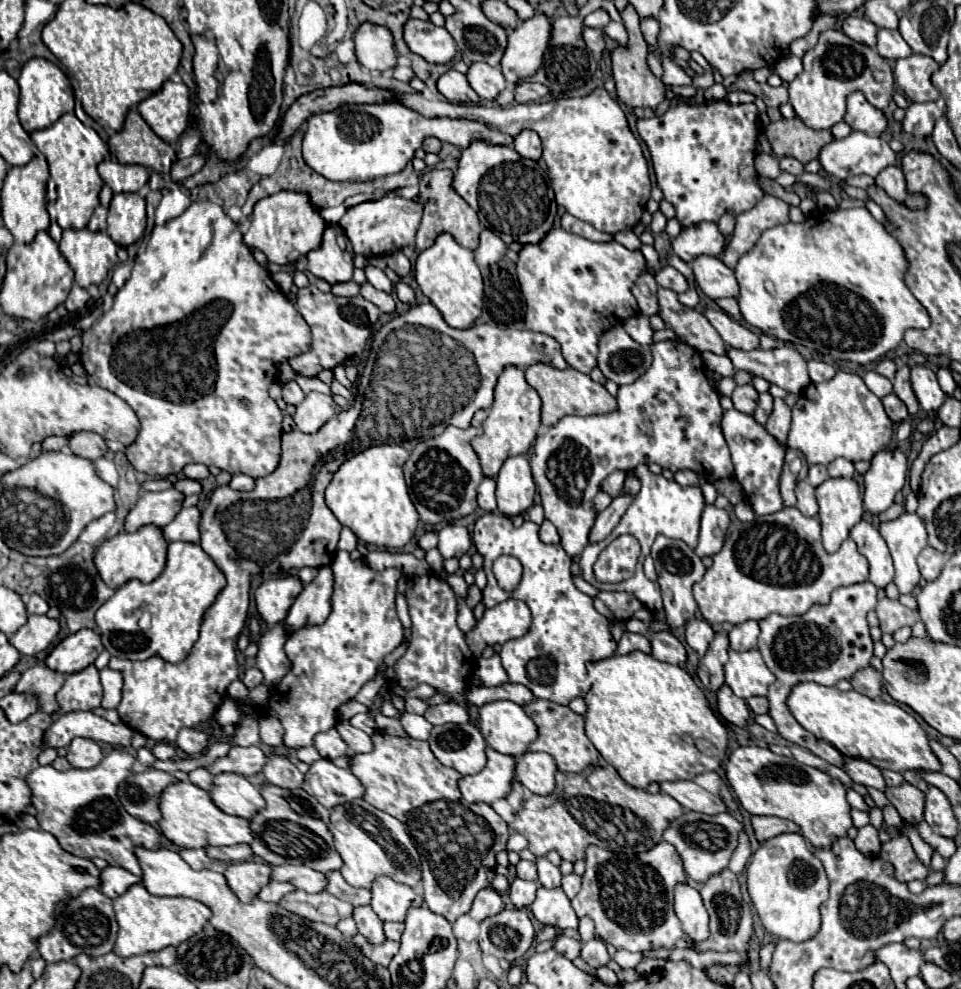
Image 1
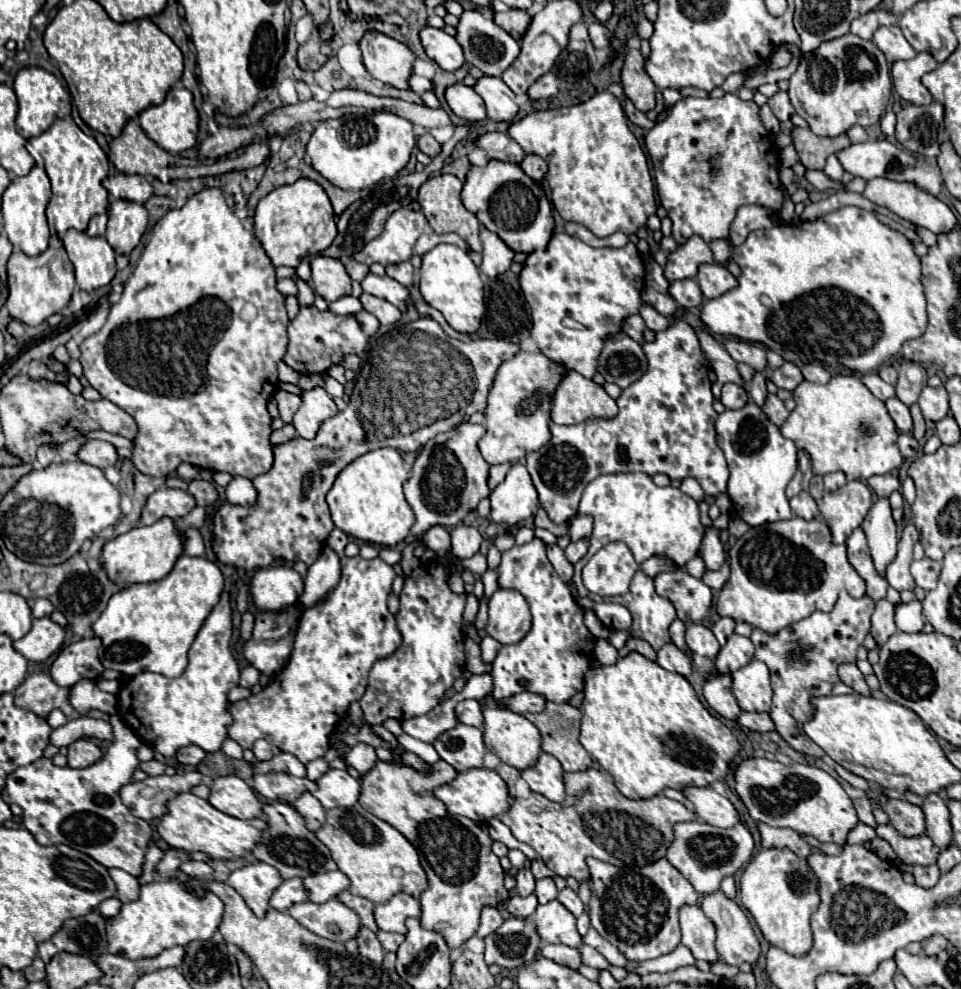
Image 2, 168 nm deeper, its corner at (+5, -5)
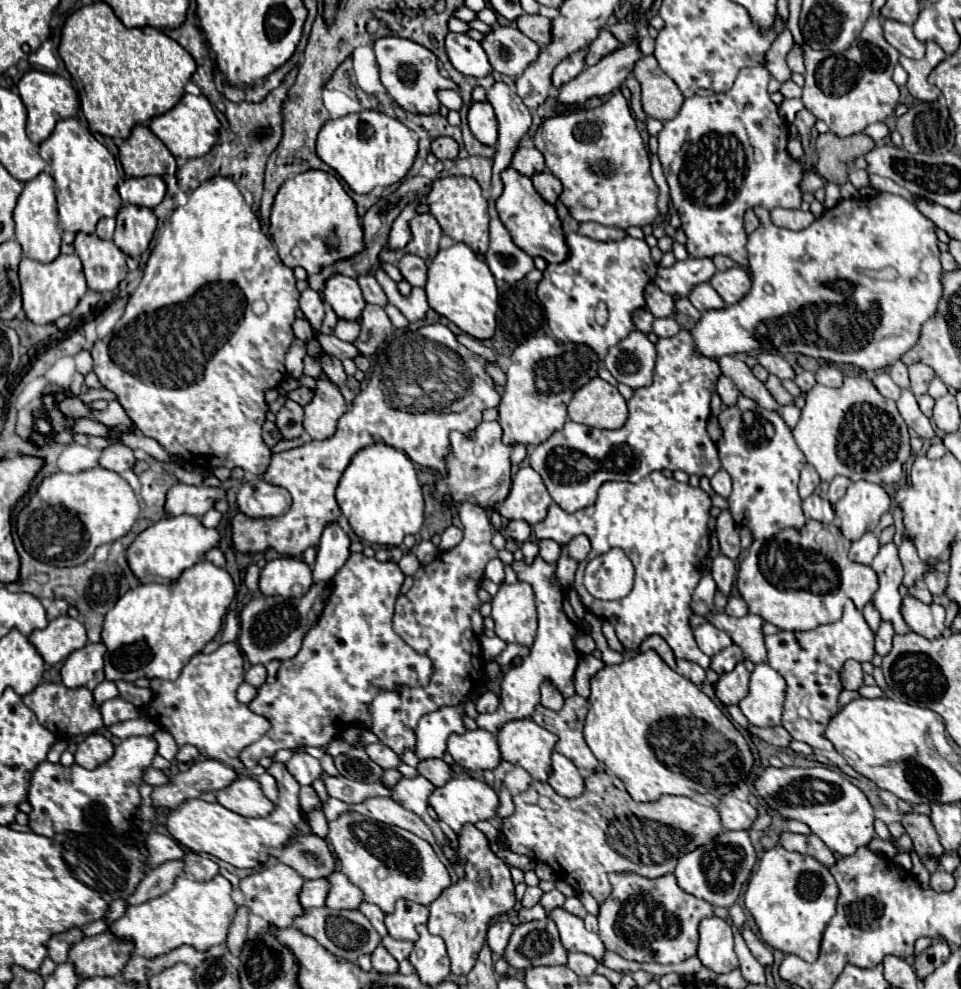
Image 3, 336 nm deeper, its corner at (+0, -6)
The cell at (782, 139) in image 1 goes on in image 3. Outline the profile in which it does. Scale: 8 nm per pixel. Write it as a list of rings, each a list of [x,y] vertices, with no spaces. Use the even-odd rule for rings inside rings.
[[[819,134],[815,138],[815,150],[817,150],[817,174],[833,184],[845,184],[847,182],[847,162],[853,158],[859,158],[871,150],[875,142],[867,134],[853,134],[847,138],[837,138],[835,134]]]

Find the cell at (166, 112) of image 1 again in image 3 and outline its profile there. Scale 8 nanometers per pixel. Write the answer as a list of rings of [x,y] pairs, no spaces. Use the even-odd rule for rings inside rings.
[[[185,94],[169,112],[151,118],[149,122],[151,132],[169,148],[169,152],[177,158],[197,158],[207,154],[207,150],[211,150],[211,146],[217,140],[217,132],[219,132],[219,120],[213,112],[213,106],[209,104],[209,100],[201,94],[201,96],[191,96]]]

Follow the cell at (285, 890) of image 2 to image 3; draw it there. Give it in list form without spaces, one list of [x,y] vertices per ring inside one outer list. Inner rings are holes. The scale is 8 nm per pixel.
[[[317,878],[317,880],[305,880],[301,892],[299,892],[299,902],[303,908],[313,908],[313,906],[325,906],[325,896],[327,896],[327,880]]]

